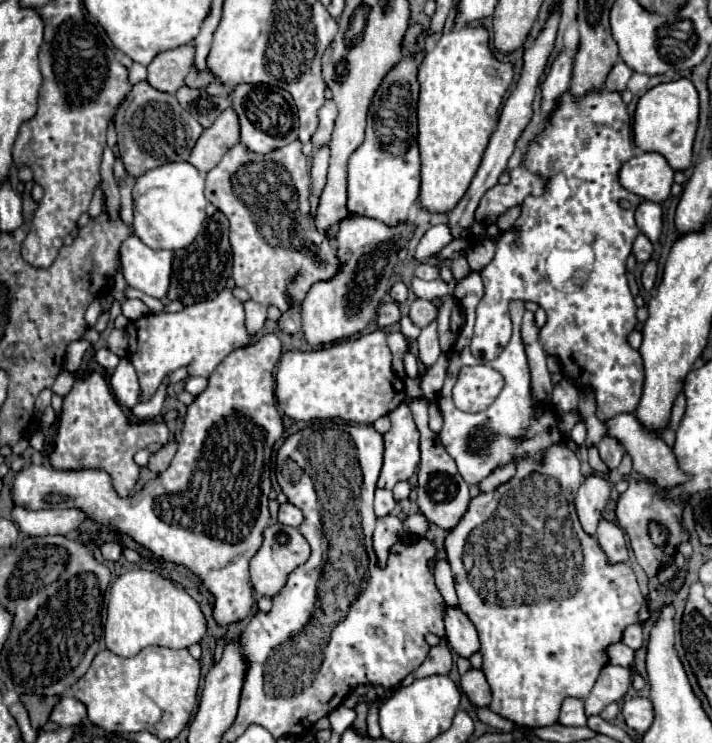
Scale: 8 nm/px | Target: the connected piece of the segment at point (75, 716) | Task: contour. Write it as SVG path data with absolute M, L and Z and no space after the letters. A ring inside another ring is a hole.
M63 695L59 699L59 703L53 707L49 719L53 723L57 723L59 727L71 727L77 725L85 719L85 705L81 701L77 701L71 695Z

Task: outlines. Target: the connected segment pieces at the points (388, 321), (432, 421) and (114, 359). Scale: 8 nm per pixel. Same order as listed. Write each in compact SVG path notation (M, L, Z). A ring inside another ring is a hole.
M383 303L383 305L377 309L377 323L379 323L379 327L389 327L389 325L397 323L399 319L401 319L401 313L399 313L397 303L395 303L395 305Z
M435 403L429 405L429 427L433 433L439 433L441 431L441 411Z
M99 349L97 353L95 353L95 361L101 365L101 367L105 367L107 371L113 371L115 367L117 367L117 363L119 363L119 357L117 355L113 355L109 349Z

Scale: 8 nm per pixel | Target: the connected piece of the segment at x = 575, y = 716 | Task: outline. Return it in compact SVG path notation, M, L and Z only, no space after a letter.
M569 697L563 701L563 707L561 707L561 715L559 719L563 719L563 725L585 725L587 717L583 713L583 699L577 699L577 697Z

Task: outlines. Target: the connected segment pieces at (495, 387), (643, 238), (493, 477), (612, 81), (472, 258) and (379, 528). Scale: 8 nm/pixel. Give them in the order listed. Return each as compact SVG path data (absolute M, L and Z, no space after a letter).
M463 367L453 387L453 401L461 411L485 411L501 393L505 381L493 367Z
M639 233L637 239L635 239L635 243L633 243L633 255L637 257L639 263L645 263L645 261L649 261L651 253L653 253L653 243L649 241L647 235Z
M511 463L511 465L507 465L507 467L503 467L503 469L495 469L487 479L483 479L481 483L479 483L479 489L481 491L495 491L499 485L503 485L503 483L507 483L507 481L511 481L515 477L515 465Z
M619 61L619 63L611 69L611 73L609 73L607 83L605 83L605 89L607 89L607 91L617 91L617 93L627 91L627 83L629 83L631 75L633 75L633 69L629 69L623 61Z
M481 241L477 243L469 253L467 253L467 261L469 261L469 267L471 271L481 271L483 267L487 267L491 261L493 261L493 255L495 255L495 241Z
M385 515L385 517L377 519L375 533L373 533L373 547L379 557L379 565L385 565L385 557L389 553L389 547L393 543L401 541L403 535L405 535L405 531L403 531L403 523L399 521L399 517Z

